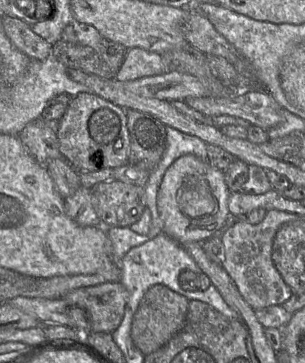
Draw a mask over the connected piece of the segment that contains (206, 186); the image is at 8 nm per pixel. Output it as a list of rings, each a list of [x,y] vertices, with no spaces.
[[[193,154],[180,156],[166,170],[157,194],[163,233],[179,244],[202,244],[232,216],[228,208],[229,195],[223,171]]]

